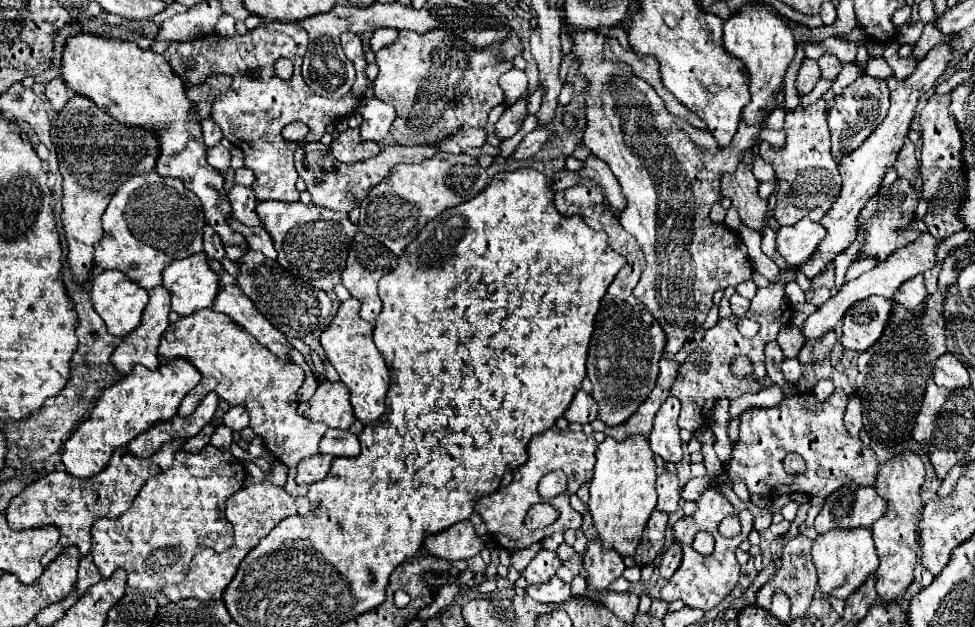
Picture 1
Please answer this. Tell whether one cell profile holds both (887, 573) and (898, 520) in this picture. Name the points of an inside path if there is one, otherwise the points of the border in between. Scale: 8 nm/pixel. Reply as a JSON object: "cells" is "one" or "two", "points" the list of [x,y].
{"cells":"one","points":[[892,574],[905,554],[906,536]]}

